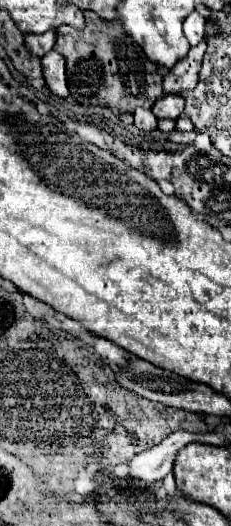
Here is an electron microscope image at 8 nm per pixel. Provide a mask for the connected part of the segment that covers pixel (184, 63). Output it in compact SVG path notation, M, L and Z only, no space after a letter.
M202 40L198 46L190 48L190 52L170 68L170 72L164 78L164 92L178 94L180 90L196 88L198 84L198 70L202 64L202 56L206 52L206 42Z

